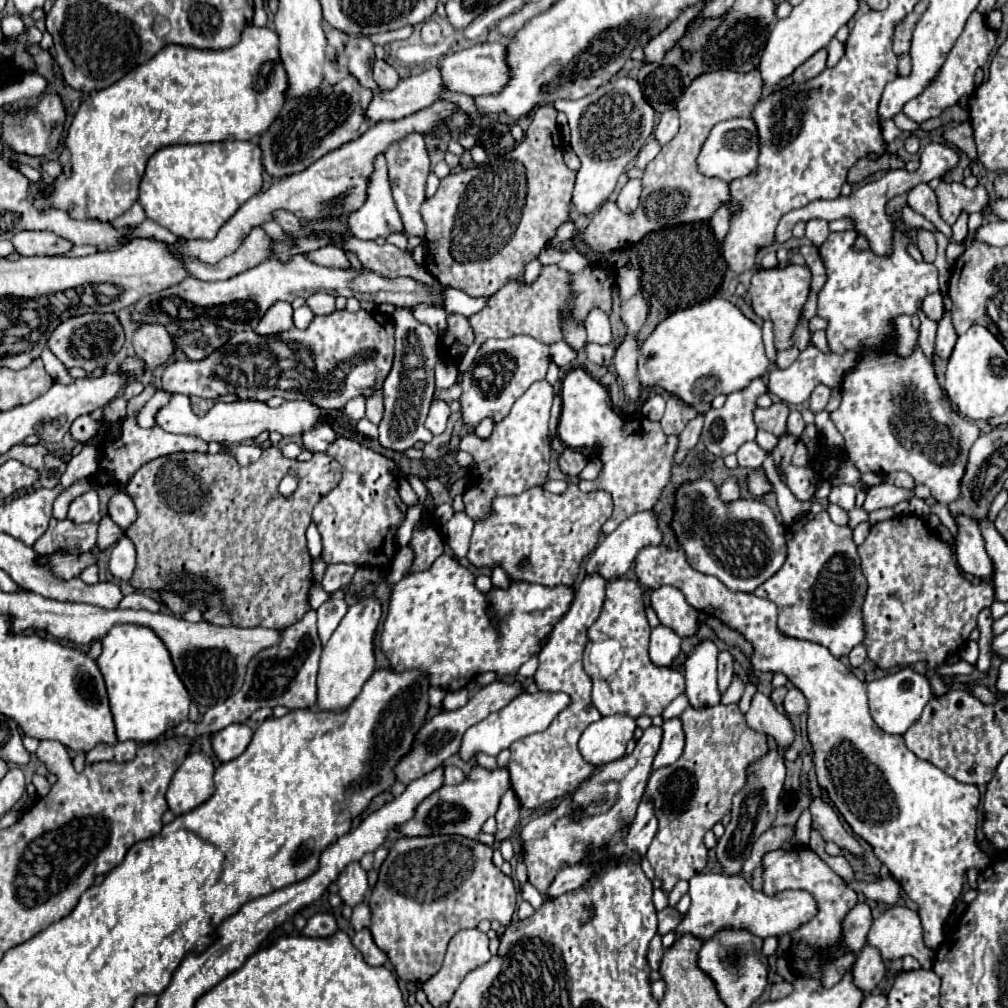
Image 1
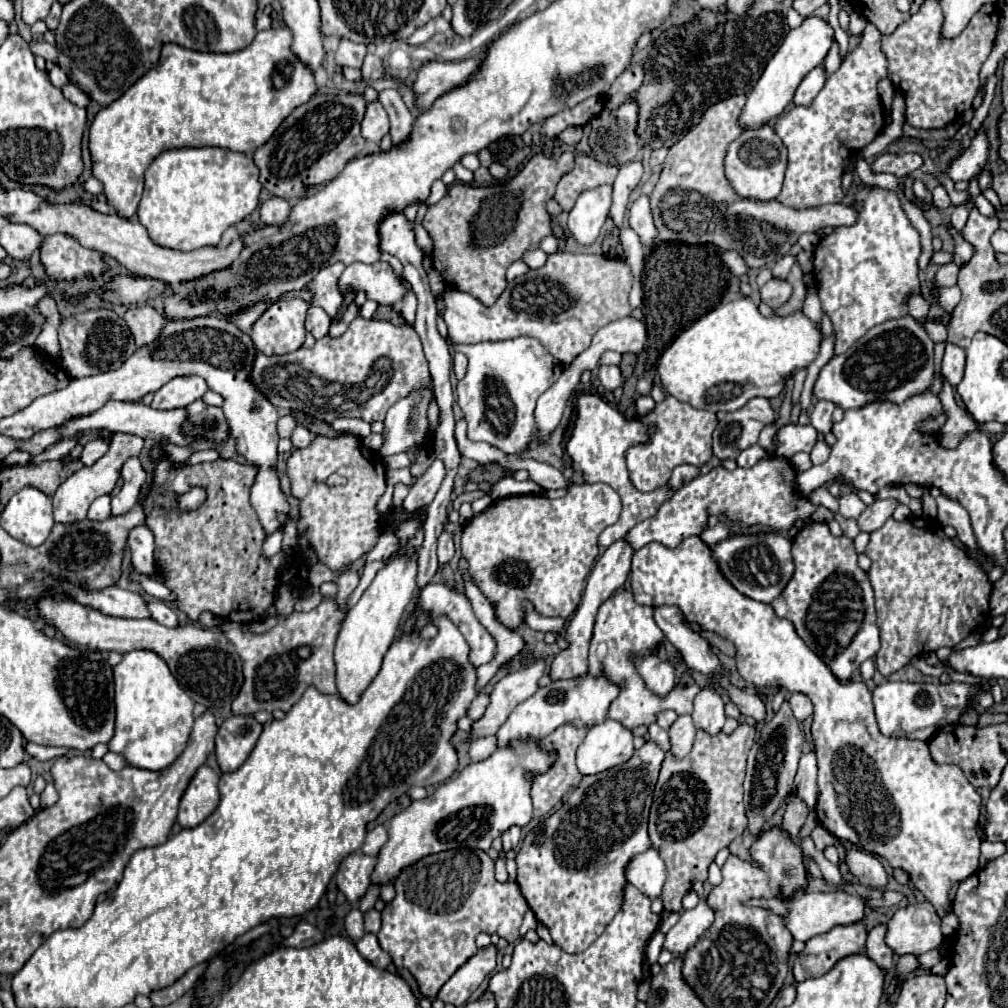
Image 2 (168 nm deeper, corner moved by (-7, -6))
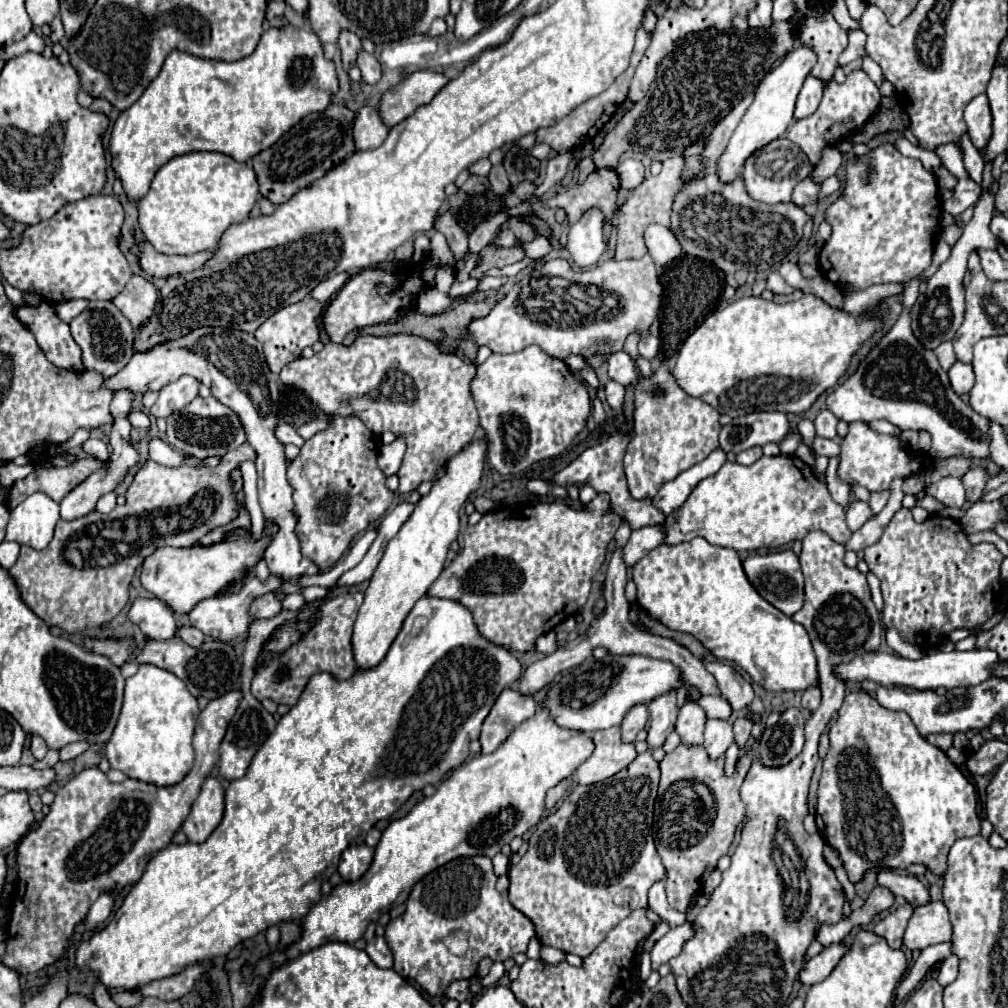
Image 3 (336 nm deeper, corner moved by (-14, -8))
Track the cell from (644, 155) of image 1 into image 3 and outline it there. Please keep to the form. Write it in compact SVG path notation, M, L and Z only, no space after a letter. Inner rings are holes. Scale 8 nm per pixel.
M624 160L616 166L616 172L624 190L632 190L644 180L644 164L640 160Z

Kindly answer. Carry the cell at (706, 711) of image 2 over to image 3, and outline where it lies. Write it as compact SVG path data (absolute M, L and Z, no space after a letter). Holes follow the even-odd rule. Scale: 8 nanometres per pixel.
M708 720L706 722L706 732L704 732L704 748L708 750L710 758L722 756L728 746L732 744L734 734L732 734L732 722L724 720Z

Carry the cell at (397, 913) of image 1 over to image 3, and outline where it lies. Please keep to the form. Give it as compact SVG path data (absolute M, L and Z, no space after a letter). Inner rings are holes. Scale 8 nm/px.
M472 856L472 858L456 858L450 860L448 864L432 870L426 874L420 882L414 884L408 902L406 902L406 912L390 920L386 926L386 942L394 954L394 970L400 972L406 978L412 978L418 982L430 996L442 996L446 988L454 980L470 978L476 976L478 964L482 958L492 958L492 960L506 960L518 952L526 952L528 940L534 936L534 926L532 920L520 914L508 898L508 892L498 892L496 890L496 874L492 870L492 860L488 856ZM456 930L462 930L468 934L468 944L470 950L464 956L454 956L446 946L444 938Z

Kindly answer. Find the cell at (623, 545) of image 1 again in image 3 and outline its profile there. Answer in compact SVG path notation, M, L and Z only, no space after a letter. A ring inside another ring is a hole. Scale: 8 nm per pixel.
M762 456L752 466L742 466L736 462L726 462L714 476L704 478L688 496L680 510L668 514L664 528L664 544L682 544L696 536L706 538L714 546L724 546L732 550L756 550L756 548L778 548L794 540L802 540L812 530L824 530L834 542L848 542L852 532L846 526L844 508L836 504L828 488L814 478L808 464L798 456Z

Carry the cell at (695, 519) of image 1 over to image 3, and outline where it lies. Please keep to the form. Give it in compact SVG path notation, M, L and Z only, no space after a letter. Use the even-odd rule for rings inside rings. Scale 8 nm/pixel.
M786 548L786 550L778 550L778 552L770 552L770 554L752 554L748 556L744 562L744 572L750 580L750 584L756 588L756 592L768 600L772 606L776 606L780 612L784 612L786 616L792 616L794 612L798 612L802 608L804 602L804 576L800 570L800 562L798 556Z

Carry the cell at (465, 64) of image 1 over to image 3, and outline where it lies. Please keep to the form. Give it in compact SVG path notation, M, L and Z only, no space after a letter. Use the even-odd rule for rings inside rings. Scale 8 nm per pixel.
M418 70L396 86L394 92L386 92L380 100L378 112L386 126L396 126L404 118L412 116L418 106L432 102L432 98L450 82L442 72Z

